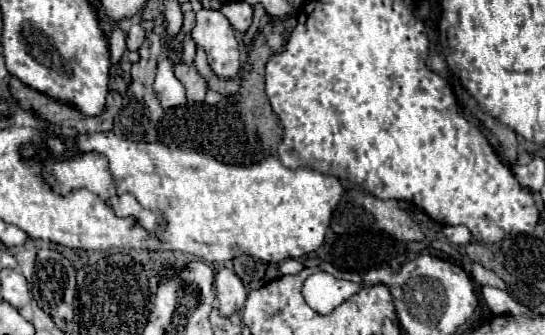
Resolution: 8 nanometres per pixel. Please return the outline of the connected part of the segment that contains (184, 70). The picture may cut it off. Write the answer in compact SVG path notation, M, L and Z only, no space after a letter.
M185 62L175 66L175 76L183 82L187 90L187 98L193 102L201 102L207 92L207 80L197 72L195 66L189 66Z

